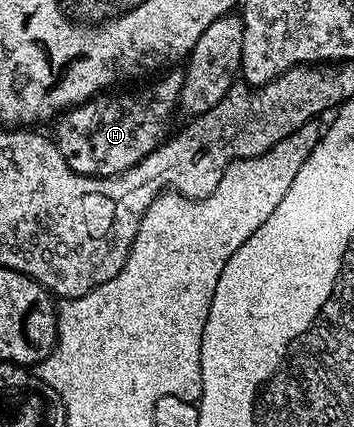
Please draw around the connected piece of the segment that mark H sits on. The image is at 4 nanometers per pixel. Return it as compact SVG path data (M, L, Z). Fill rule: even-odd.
M169 68L164 75L161 81L133 93L105 91L91 101L65 109L55 118L56 146L74 172L87 177L114 176L134 167L163 144L170 133L172 116L178 113L180 92L184 86L184 74L179 68Z

